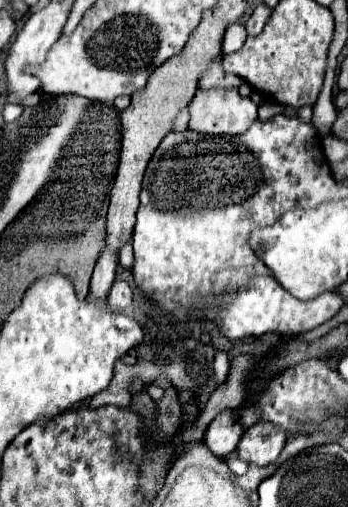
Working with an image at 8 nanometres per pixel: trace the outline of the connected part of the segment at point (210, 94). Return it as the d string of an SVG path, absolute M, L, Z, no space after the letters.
M237 87L231 89L199 89L189 105L191 129L207 135L241 135L257 119L257 105L239 93Z

